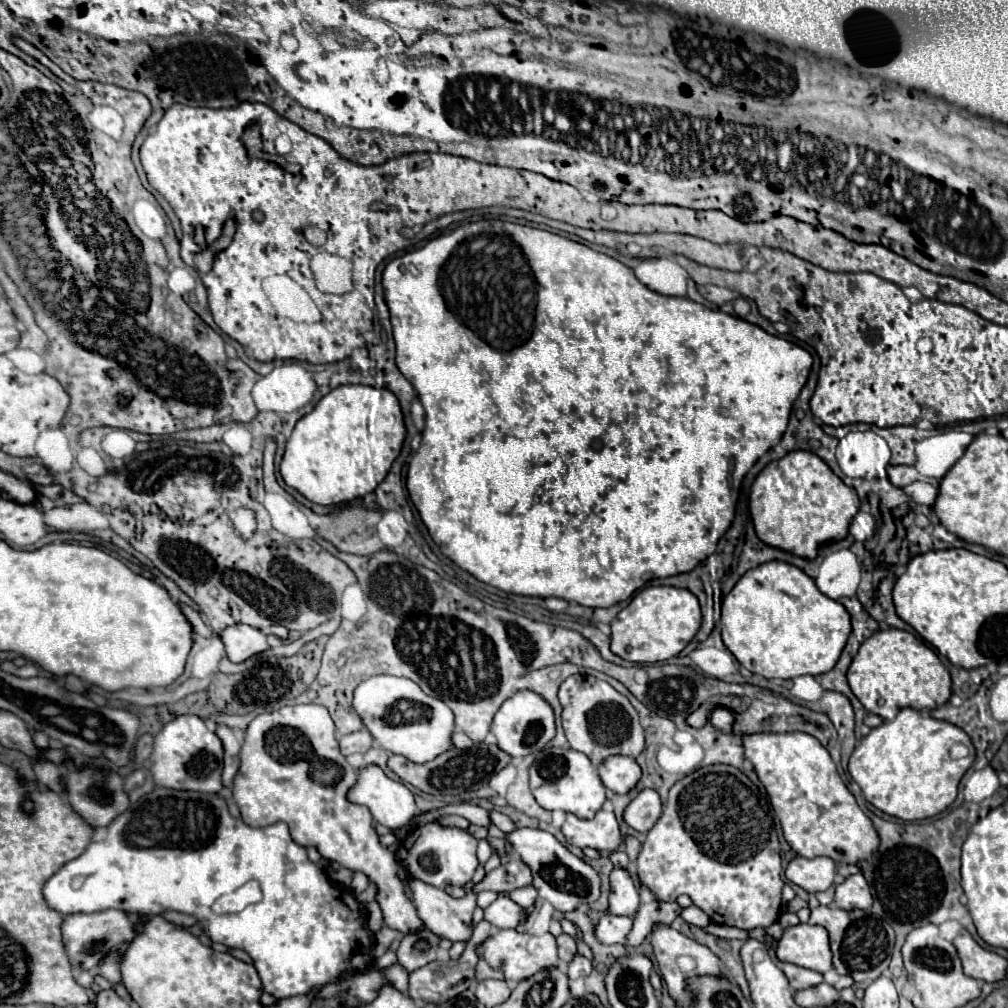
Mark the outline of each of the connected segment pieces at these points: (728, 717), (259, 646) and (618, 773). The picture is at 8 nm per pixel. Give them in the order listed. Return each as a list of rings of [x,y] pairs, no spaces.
[[[716,708],[716,710],[712,712],[712,716],[710,716],[710,722],[712,722],[716,728],[724,730],[724,732],[732,732],[732,722],[734,722],[734,718],[732,718],[732,712],[730,712],[730,710],[726,710],[726,708]]]
[[[246,624],[228,626],[222,632],[222,642],[224,642],[228,658],[232,662],[244,662],[244,660],[252,658],[254,654],[266,652],[270,648],[266,634],[258,628],[246,626]]]
[[[612,756],[598,766],[598,774],[604,786],[616,794],[628,794],[640,782],[642,768],[634,758],[628,756]]]

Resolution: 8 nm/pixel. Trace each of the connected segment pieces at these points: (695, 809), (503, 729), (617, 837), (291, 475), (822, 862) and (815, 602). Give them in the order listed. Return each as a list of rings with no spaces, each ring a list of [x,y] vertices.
[[[722,764],[684,776],[670,788],[666,808],[660,820],[648,832],[636,860],[636,872],[640,882],[648,886],[660,900],[676,902],[680,894],[688,894],[692,902],[716,924],[744,930],[770,926],[780,914],[784,882],[780,876],[780,842],[774,830],[768,800],[750,782],[750,778],[734,766]]]
[[[530,690],[516,692],[496,712],[494,722],[492,722],[492,734],[496,736],[498,746],[506,754],[510,754],[510,756],[528,756],[536,750],[542,750],[544,744],[548,744],[554,738],[554,734],[556,734],[554,712],[550,708],[550,704],[544,698],[540,698],[538,694],[534,694]]]
[[[600,810],[592,820],[580,820],[574,814],[566,814],[562,832],[568,844],[578,848],[596,848],[600,852],[614,852],[622,844],[620,824],[614,812]]]
[[[352,384],[338,386],[326,396],[322,396],[308,416],[298,420],[292,436],[286,442],[280,474],[290,488],[298,490],[310,502],[322,506],[348,504],[356,498],[364,498],[366,494],[378,488],[378,484],[390,472],[392,462],[400,456],[404,440],[406,440],[404,414],[398,404],[398,398],[390,390],[386,388],[378,390],[372,386],[352,386]]]
[[[794,858],[786,868],[786,878],[810,894],[824,892],[832,886],[836,864],[830,858]]]
[[[766,562],[758,568],[748,570],[744,578],[732,588],[732,592],[722,599],[721,636],[726,648],[736,656],[736,660],[754,674],[764,678],[796,678],[802,674],[818,676],[830,672],[840,658],[850,634],[850,614],[846,608],[820,594],[814,580],[806,576],[800,568],[786,562]]]

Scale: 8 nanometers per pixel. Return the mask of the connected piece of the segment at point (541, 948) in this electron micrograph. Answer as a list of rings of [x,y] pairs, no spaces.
[[[498,930],[494,936],[486,938],[484,942],[484,958],[492,968],[500,968],[506,974],[506,980],[522,982],[524,978],[532,978],[532,974],[540,970],[554,970],[558,968],[558,946],[552,934],[532,936],[532,934],[518,934],[516,930]]]

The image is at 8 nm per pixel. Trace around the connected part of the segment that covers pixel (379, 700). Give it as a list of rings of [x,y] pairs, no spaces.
[[[382,674],[364,680],[354,690],[354,710],[360,714],[362,722],[376,742],[380,742],[386,750],[408,758],[410,762],[424,764],[454,748],[452,710],[442,700],[424,694],[420,686],[416,686],[416,682],[408,678]]]

